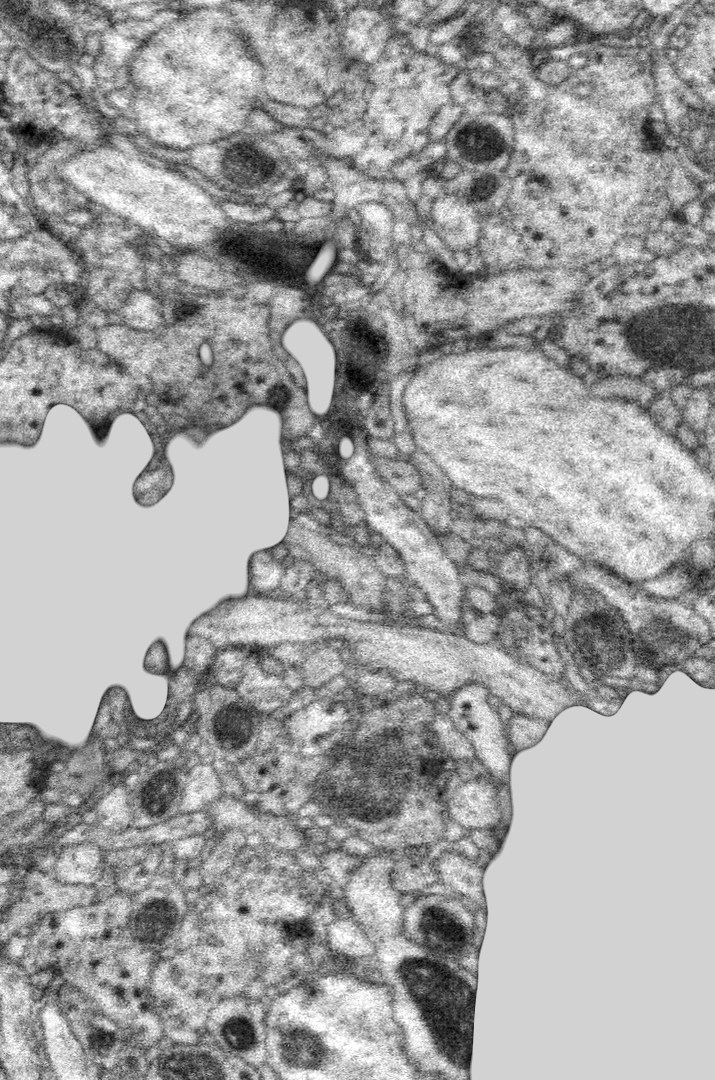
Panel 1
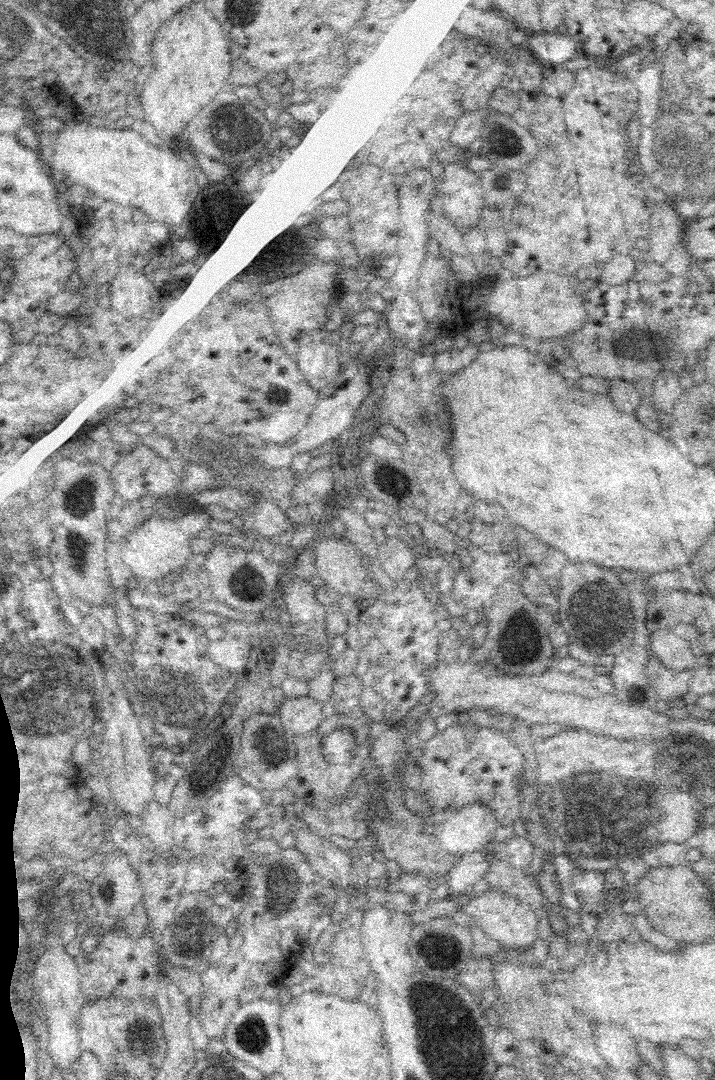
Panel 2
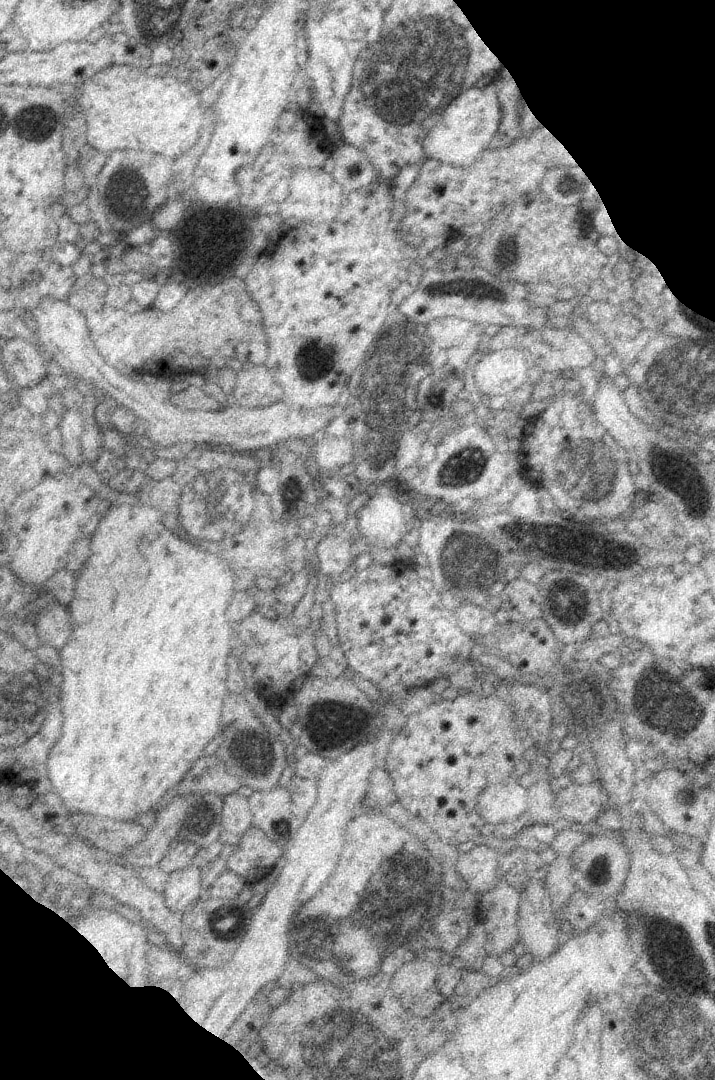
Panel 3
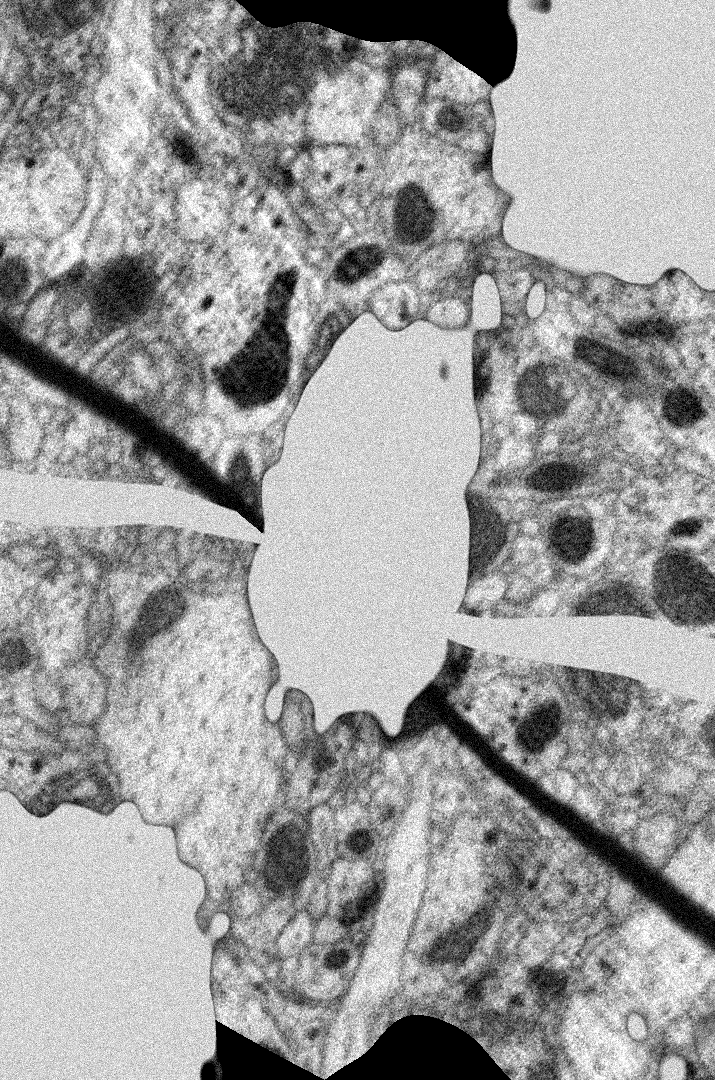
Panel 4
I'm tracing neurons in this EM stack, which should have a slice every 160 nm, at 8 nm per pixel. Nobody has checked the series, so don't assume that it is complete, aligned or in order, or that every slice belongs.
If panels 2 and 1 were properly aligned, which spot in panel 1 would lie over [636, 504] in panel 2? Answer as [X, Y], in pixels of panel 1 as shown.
[658, 515]

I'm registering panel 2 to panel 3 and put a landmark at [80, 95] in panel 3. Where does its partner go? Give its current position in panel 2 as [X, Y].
[201, 24]

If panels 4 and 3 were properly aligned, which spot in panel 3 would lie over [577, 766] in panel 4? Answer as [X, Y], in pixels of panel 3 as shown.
[536, 784]

